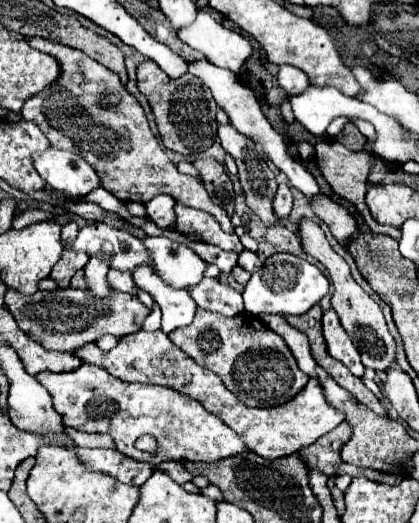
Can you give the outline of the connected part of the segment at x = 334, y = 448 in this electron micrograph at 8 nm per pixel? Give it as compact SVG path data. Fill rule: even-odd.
M343 421L333 431L329 431L327 435L321 435L315 443L301 449L299 453L303 455L305 463L311 469L319 469L329 477L347 473L351 477L367 477L371 481L387 483L387 485L397 485L403 481L401 475L391 475L391 473L381 473L381 471L373 471L373 469L363 469L357 465L347 465L341 459L341 447L349 441L349 437L351 437L351 425L347 421Z

